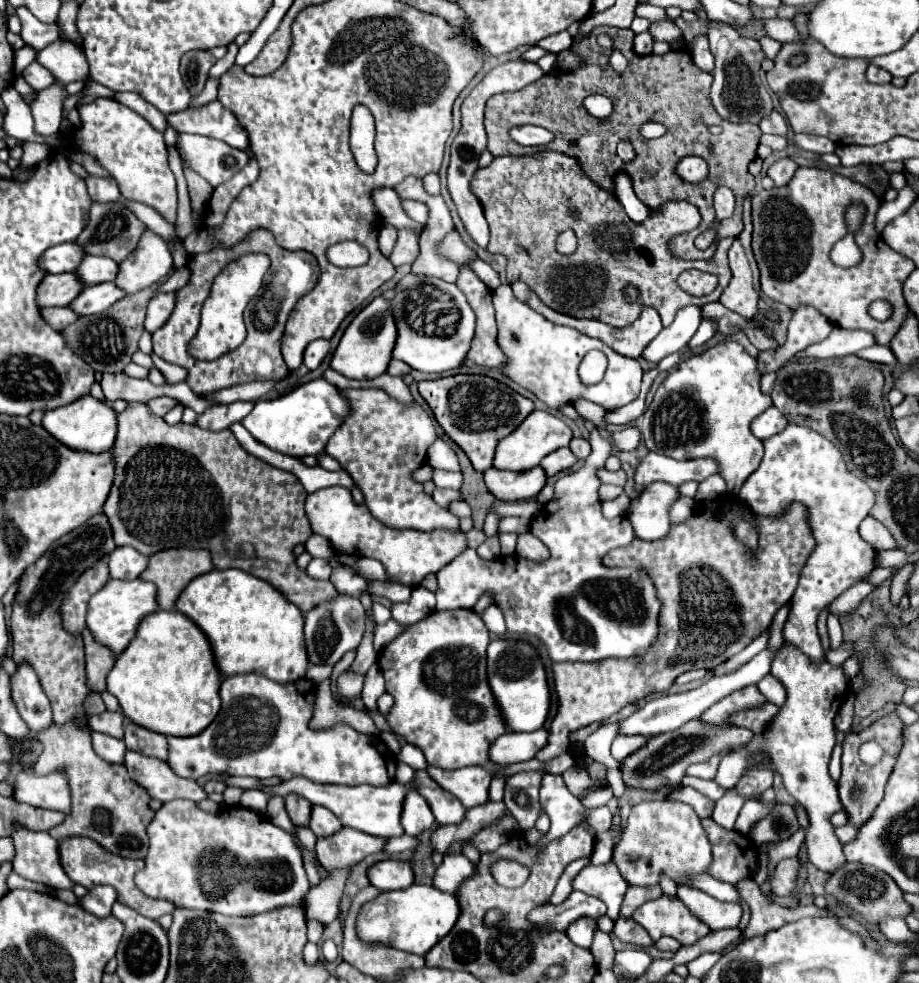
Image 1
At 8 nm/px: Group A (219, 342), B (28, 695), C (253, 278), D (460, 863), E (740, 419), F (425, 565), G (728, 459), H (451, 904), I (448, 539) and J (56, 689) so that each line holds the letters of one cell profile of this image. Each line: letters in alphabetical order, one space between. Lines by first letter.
A C
B
D
E G
F I
H
J

